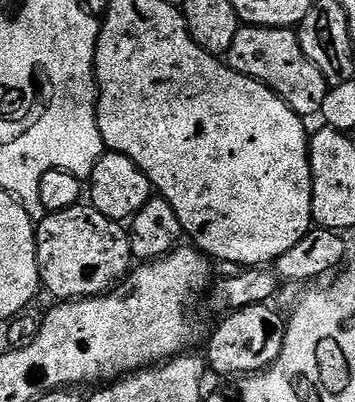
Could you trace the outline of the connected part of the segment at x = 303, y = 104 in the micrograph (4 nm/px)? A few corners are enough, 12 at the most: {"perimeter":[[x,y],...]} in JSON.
{"perimeter":[[244,25],[226,63],[298,116],[330,88],[292,27]]}

